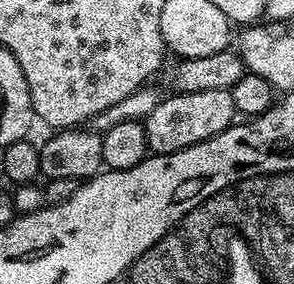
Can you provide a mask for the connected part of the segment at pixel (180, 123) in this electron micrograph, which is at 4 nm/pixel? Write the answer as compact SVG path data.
M229 90L183 94L174 92L171 95L171 98L163 97L159 100L156 108L152 108L152 112L148 112L148 116L144 119L150 154L180 152L235 125L236 115Z

